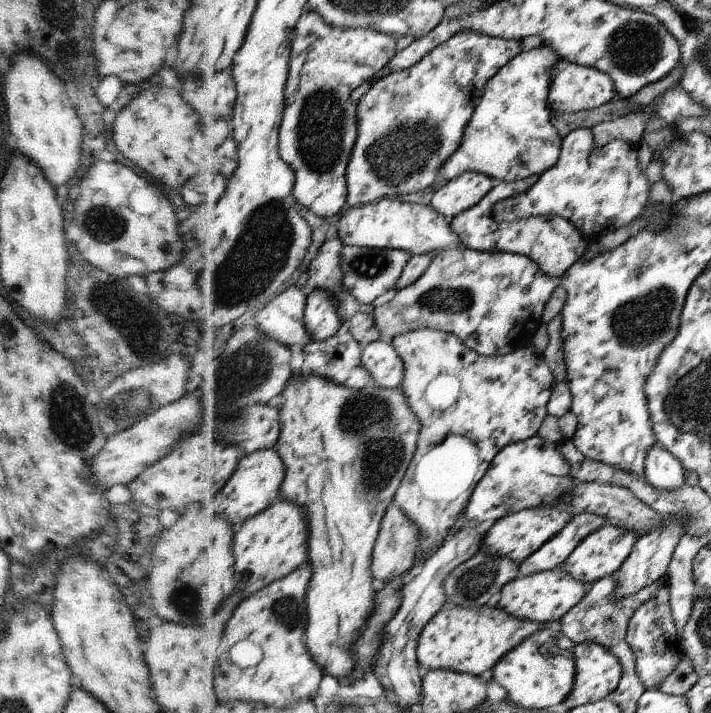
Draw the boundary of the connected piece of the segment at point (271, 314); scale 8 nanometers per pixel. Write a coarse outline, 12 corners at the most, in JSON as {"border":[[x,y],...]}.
{"border":[[292,286],[257,312],[256,326],[290,348],[312,342],[308,293]]}

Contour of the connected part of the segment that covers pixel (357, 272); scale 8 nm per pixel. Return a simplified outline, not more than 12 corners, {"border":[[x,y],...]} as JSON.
{"border":[[344,246],[344,287],[374,304],[397,289],[413,255]]}

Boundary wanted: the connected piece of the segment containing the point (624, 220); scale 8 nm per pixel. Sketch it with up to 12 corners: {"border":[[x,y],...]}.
{"border":[[562,137],[556,167],[495,205],[500,222],[560,216],[590,242],[644,220],[652,184],[631,143]]}

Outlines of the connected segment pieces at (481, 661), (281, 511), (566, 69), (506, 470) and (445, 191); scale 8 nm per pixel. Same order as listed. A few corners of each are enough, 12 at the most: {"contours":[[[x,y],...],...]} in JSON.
{"contours":[[[493,604],[446,607],[419,643],[426,672],[490,672],[544,623]],[[279,499],[237,528],[247,598],[310,558],[304,510]],[[562,59],[552,72],[554,115],[617,97],[612,76]],[[539,435],[505,447],[466,516],[561,507],[576,486],[560,444]],[[469,171],[440,188],[430,205],[455,218],[495,186]]]}

